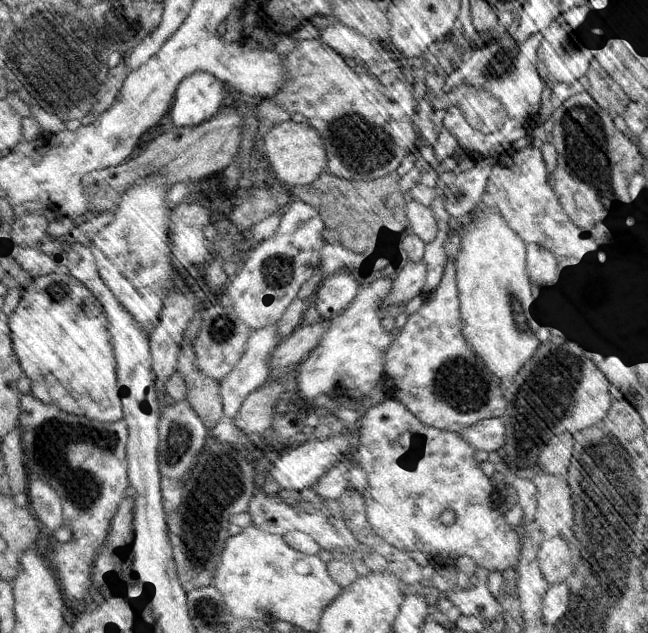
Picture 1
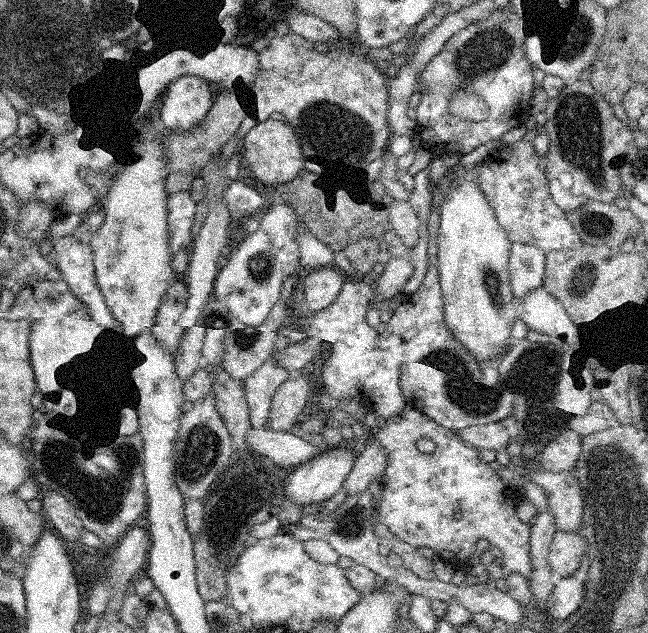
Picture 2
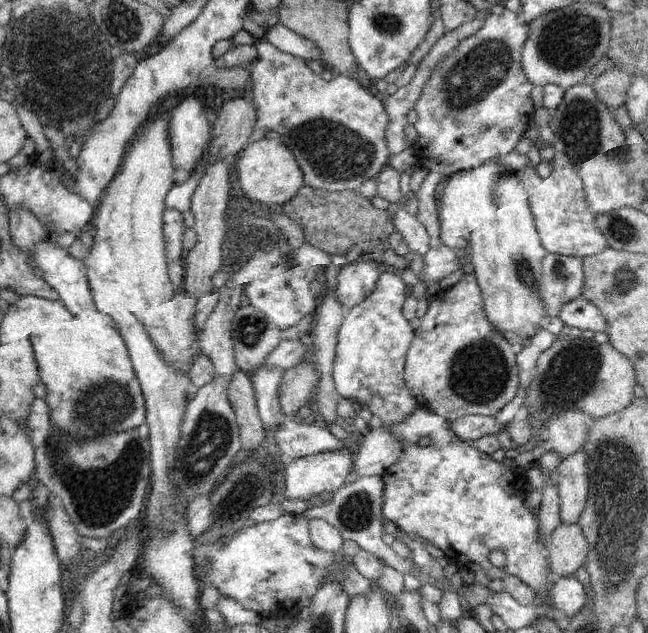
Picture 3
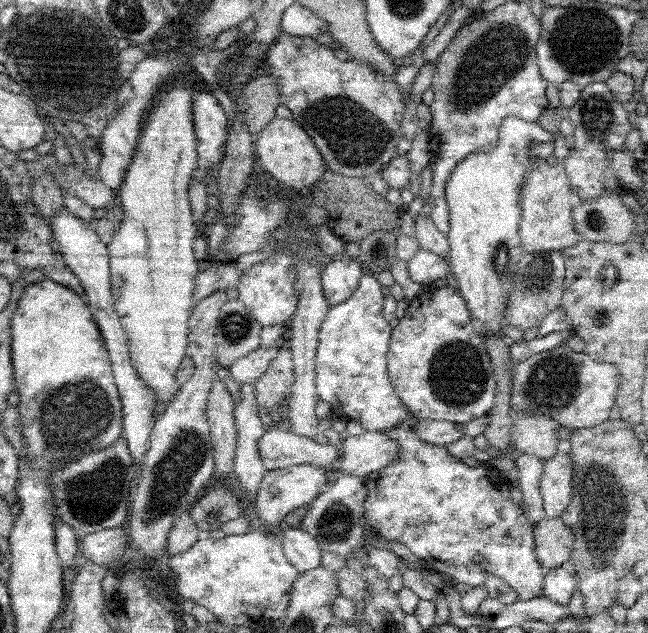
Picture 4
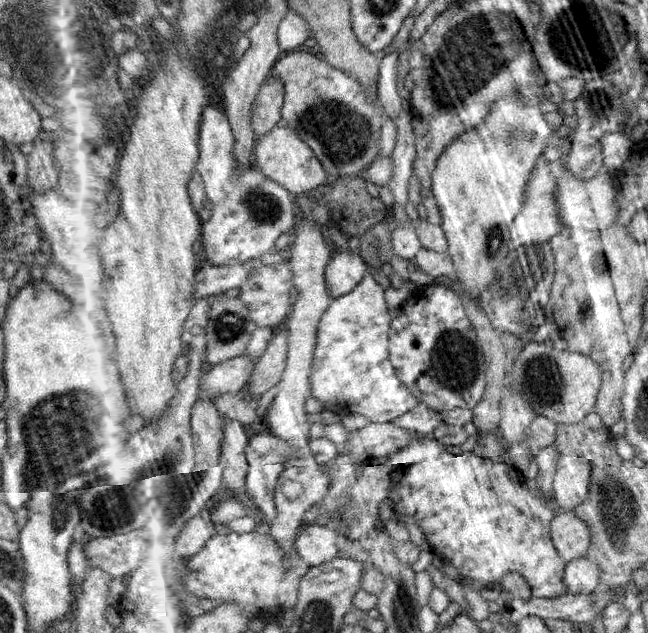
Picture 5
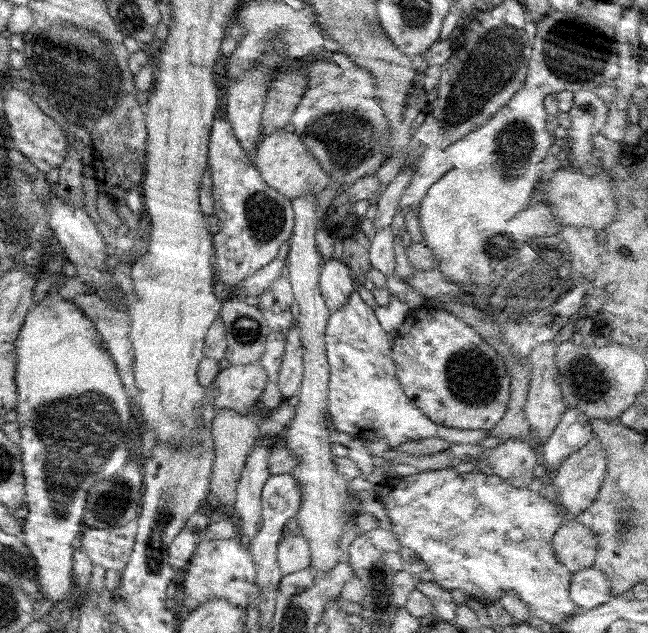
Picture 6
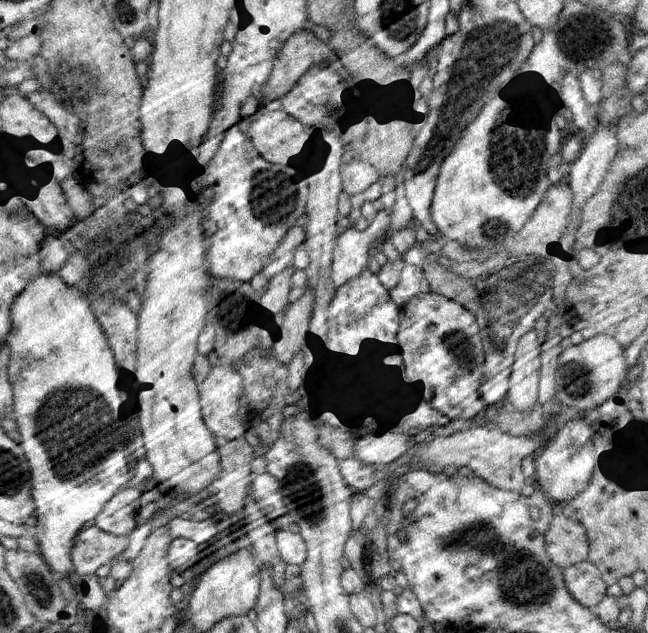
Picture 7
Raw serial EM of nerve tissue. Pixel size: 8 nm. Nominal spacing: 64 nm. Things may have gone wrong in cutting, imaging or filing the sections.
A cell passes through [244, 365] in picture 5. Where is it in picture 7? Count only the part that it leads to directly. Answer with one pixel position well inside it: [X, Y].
[221, 394]

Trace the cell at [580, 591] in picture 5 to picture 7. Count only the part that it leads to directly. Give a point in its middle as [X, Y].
[583, 581]

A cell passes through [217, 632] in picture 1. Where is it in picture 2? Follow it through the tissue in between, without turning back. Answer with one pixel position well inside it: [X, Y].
[224, 620]

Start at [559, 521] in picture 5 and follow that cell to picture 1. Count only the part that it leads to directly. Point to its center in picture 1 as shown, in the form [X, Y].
[553, 561]

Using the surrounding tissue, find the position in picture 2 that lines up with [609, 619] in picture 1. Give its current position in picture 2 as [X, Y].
[618, 617]

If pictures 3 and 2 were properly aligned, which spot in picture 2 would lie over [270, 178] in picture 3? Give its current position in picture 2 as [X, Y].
[275, 158]

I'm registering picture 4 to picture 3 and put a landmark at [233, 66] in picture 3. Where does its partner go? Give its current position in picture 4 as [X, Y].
[245, 51]

